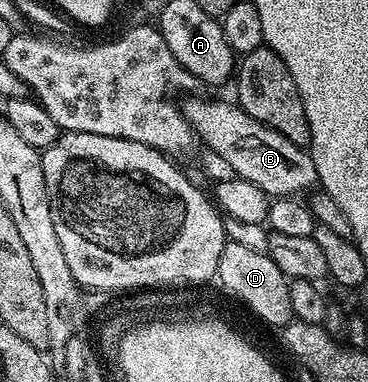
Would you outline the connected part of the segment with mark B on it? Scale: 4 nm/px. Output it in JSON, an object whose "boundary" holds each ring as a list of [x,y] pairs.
{"boundary":[[[197,96],[186,97],[189,99],[180,103],[182,114],[198,139],[235,168],[237,177],[251,180],[251,184],[255,184],[255,188],[263,188],[270,199],[301,196],[304,190],[312,191],[318,185],[318,173],[308,149],[292,144],[282,133],[247,116],[247,112],[236,101],[220,102],[217,98],[193,97]]]}

